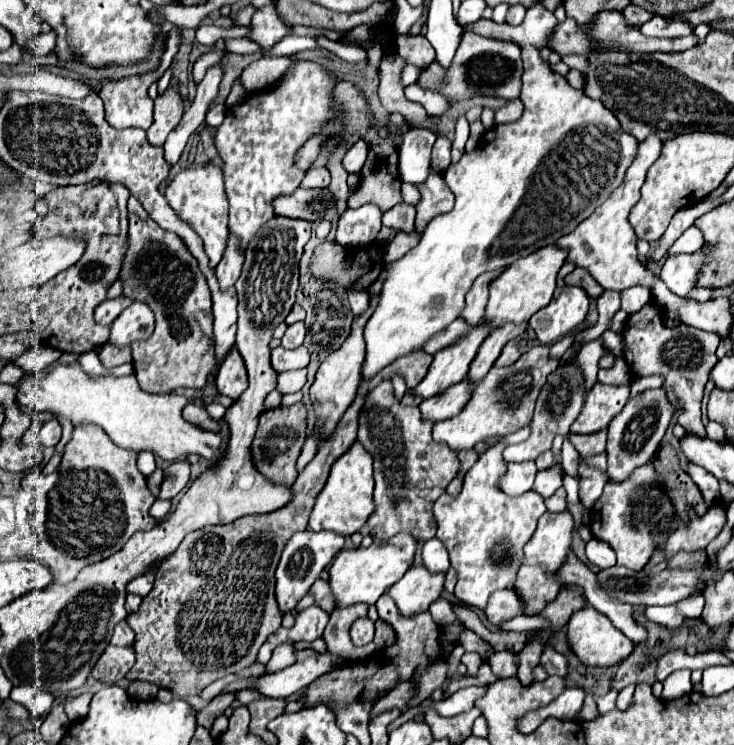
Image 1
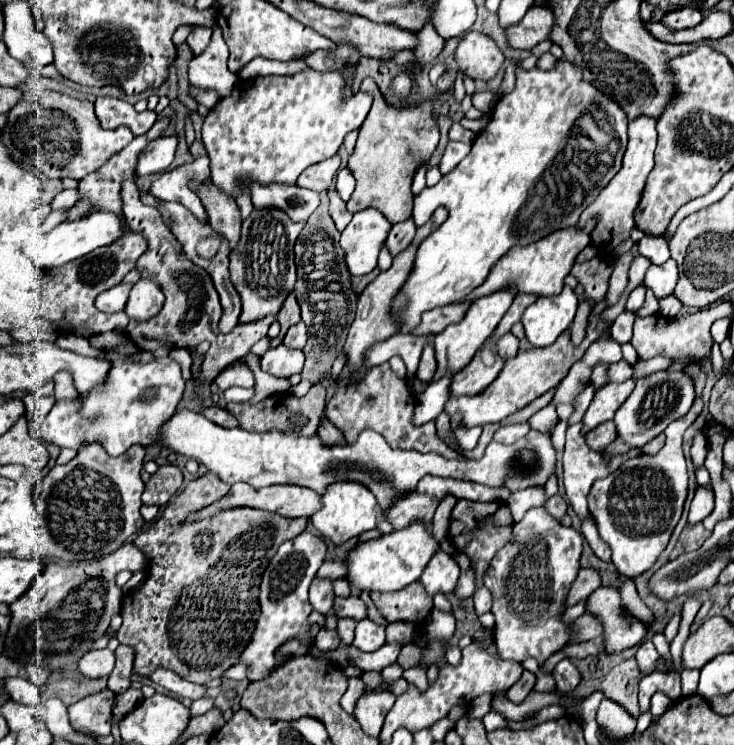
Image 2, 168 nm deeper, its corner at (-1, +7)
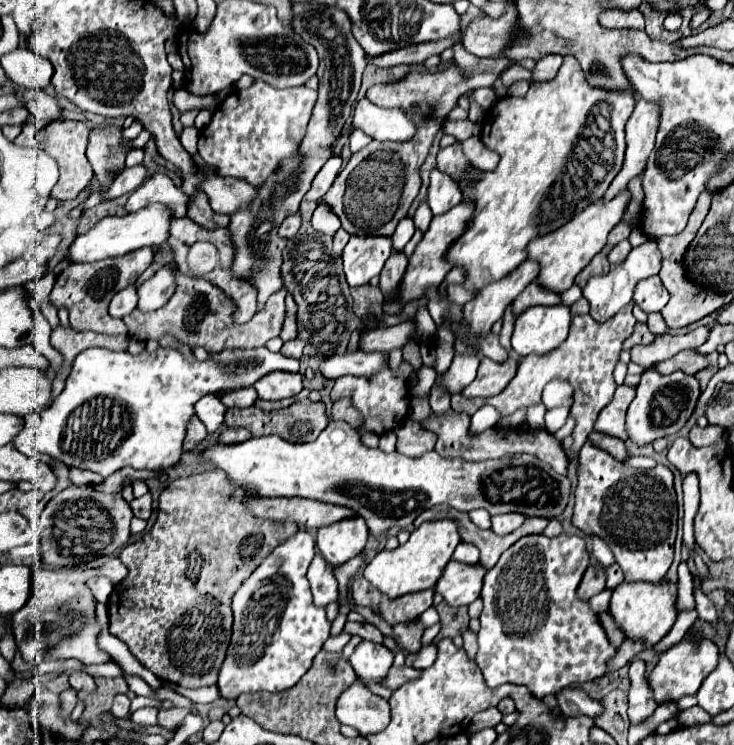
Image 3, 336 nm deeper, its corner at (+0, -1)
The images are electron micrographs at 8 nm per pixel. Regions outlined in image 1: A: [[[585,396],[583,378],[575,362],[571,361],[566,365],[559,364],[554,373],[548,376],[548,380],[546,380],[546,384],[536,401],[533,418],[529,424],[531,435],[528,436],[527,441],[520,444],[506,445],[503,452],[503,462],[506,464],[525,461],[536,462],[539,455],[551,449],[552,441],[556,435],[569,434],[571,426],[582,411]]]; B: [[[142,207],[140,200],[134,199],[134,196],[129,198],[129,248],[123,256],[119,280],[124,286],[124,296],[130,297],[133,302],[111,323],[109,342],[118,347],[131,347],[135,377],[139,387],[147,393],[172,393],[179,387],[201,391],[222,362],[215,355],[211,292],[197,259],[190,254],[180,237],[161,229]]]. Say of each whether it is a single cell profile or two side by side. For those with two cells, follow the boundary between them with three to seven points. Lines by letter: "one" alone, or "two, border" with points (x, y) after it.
A: one
B: two, border (133, 300), (141, 300), (148, 305), (154, 315), (154, 327), (148, 338), (128, 345)

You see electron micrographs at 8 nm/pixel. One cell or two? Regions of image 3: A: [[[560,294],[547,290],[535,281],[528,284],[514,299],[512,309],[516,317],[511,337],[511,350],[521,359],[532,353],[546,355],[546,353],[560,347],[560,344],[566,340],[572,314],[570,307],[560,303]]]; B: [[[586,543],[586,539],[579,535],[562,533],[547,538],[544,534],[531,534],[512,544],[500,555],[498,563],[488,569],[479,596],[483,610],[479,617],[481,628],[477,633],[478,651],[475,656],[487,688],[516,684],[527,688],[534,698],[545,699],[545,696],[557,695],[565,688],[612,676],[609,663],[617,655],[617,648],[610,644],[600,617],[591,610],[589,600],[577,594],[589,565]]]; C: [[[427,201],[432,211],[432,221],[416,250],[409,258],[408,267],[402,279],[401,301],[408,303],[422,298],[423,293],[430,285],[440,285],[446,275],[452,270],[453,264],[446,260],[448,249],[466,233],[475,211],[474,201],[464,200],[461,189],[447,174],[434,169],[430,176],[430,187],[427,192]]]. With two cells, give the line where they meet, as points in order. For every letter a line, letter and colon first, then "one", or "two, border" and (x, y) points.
A: two, border (560, 304), (548, 306), (533, 305), (524, 309), (516, 316)
B: one
C: two, border (463, 200), (443, 213), (433, 216)

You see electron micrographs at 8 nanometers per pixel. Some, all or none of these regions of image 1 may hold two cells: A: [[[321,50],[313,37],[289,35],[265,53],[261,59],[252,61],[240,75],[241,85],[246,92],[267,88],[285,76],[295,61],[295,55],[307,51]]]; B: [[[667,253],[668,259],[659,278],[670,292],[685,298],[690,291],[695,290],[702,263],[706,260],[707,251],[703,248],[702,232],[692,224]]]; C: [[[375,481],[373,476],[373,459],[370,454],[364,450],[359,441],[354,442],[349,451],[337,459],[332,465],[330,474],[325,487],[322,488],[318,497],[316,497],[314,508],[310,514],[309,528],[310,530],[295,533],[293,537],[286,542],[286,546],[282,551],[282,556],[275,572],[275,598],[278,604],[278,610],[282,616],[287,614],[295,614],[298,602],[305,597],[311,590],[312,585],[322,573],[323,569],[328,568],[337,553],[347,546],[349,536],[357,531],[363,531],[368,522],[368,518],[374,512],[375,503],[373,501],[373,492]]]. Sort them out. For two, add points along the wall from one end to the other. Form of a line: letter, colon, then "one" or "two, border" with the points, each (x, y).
A: two, border (265, 55), (279, 55), (293, 56)
B: two, border (702, 248), (700, 247), (693, 253), (677, 254), (668, 258)
C: two, border (310, 530), (330, 530), (340, 534), (346, 540)

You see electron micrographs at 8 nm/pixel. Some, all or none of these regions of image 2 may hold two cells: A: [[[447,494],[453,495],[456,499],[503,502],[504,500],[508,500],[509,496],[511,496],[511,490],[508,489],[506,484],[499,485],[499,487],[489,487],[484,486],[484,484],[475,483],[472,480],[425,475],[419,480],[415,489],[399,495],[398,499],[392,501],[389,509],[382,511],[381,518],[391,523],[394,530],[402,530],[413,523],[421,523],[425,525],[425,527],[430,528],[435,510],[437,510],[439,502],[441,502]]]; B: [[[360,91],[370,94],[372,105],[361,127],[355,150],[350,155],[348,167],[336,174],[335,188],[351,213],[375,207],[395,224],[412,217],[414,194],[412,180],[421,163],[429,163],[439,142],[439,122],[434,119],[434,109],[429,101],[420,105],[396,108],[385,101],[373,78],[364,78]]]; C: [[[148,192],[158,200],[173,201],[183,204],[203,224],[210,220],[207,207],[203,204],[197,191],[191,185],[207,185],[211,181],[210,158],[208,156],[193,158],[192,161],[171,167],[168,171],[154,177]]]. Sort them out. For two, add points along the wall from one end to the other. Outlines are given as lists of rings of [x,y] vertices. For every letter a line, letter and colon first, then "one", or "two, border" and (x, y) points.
A: one
B: two, border (348, 167), (354, 177), (355, 184), (352, 194), (346, 202)
C: one

